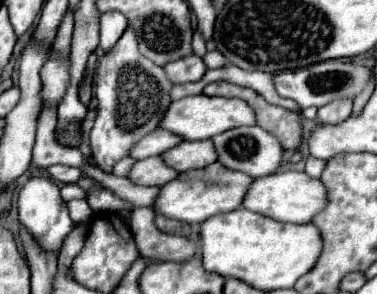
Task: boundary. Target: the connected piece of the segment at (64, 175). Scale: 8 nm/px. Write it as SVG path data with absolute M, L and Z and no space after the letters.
M52 165L48 169L48 173L58 183L78 183L78 179L82 177L80 169L74 169L74 167L68 167L68 165Z

